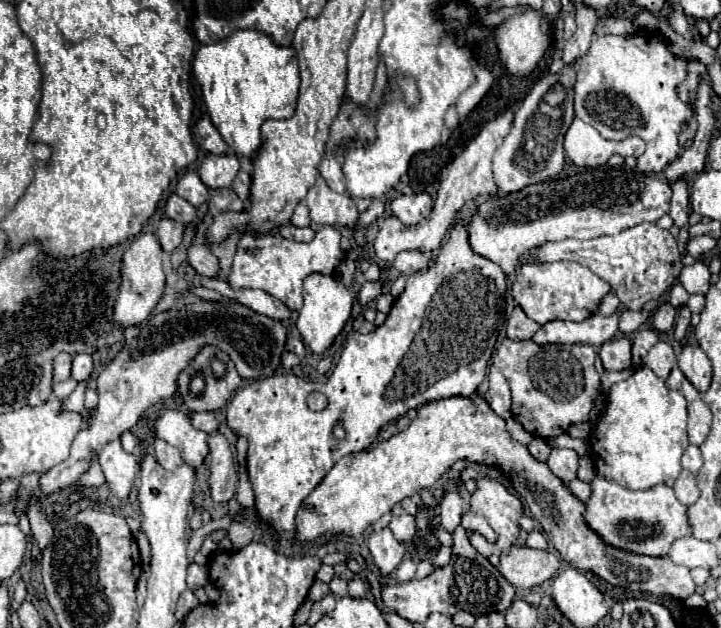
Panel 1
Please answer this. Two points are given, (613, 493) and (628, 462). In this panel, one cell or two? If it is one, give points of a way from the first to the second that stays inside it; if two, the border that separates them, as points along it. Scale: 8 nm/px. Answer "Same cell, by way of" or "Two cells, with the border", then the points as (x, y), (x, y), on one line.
Two cells, with the border (597, 475), (613, 480), (613, 482), (629, 490), (645, 491), (659, 484), (673, 487)

